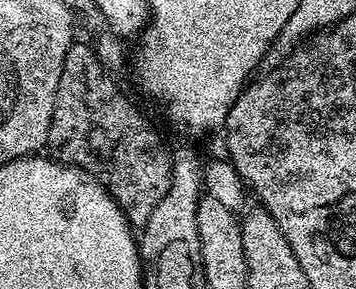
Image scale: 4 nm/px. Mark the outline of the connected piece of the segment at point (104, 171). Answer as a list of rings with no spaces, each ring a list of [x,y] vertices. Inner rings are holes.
[[[76,42],[64,54],[64,70],[60,70],[60,86],[56,86],[56,98],[52,110],[52,122],[48,126],[46,143],[53,159],[61,160],[80,168],[93,176],[109,192],[118,208],[135,229],[141,230],[152,210],[160,206],[160,198],[168,194],[172,182],[172,156],[166,153],[162,140],[142,112],[118,89],[118,84],[110,76],[105,64],[100,62],[97,51],[82,42]]]

